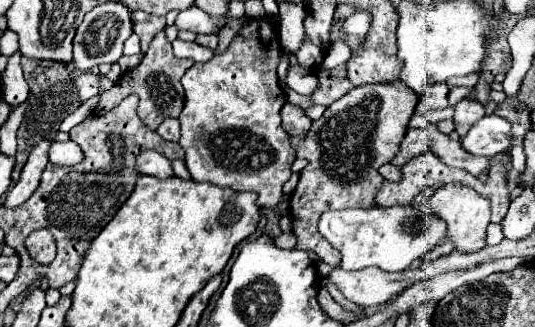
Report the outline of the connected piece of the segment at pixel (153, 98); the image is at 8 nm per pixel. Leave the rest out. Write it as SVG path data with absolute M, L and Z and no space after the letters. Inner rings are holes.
M161 31L161 35L157 35L153 39L153 43L149 45L149 51L145 53L145 59L141 61L139 67L123 73L121 81L117 85L113 85L109 91L99 95L99 103L93 109L93 113L107 113L107 107L115 107L123 97L135 93L139 95L139 107L137 113L141 117L141 121L145 121L147 127L157 129L161 121L169 119L169 117L179 117L181 109L183 109L183 87L181 87L181 77L187 71L189 65L193 65L193 59L179 59L173 55L171 43L165 39L165 33Z

